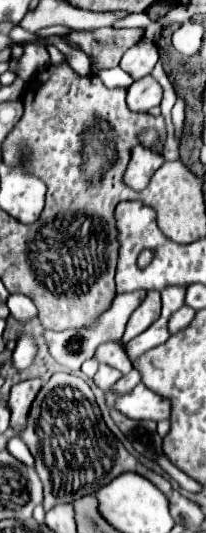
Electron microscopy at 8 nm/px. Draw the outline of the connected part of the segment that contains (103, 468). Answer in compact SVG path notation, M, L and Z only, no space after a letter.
M55 373L35 397L27 429L19 437L27 443L31 455L35 457L35 469L43 483L45 509L51 509L51 505L59 503L73 503L87 493L95 493L99 487L111 483L115 477L127 471L147 477L161 491L171 491L169 481L139 463L109 431L95 403L91 387L81 377Z

